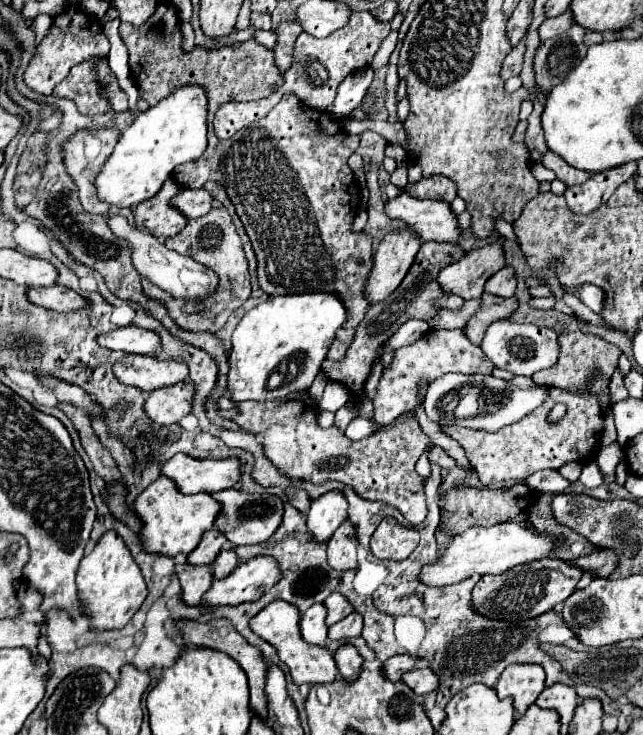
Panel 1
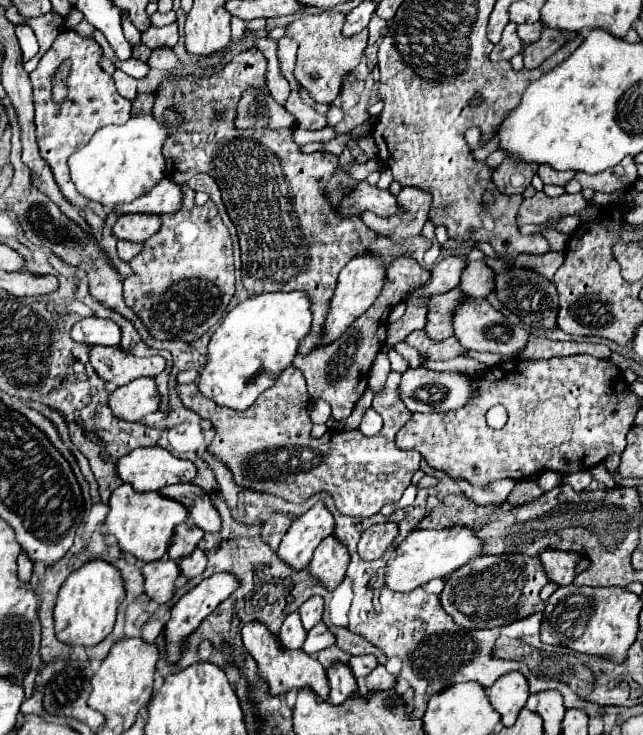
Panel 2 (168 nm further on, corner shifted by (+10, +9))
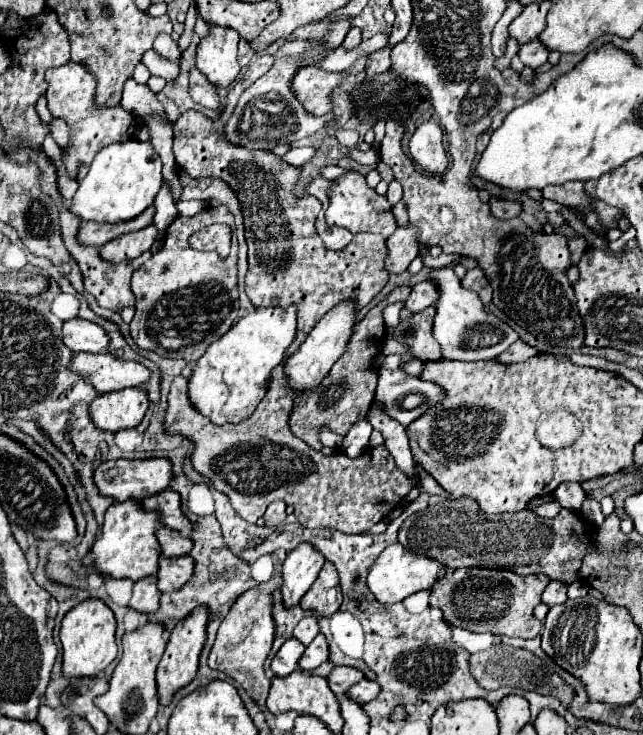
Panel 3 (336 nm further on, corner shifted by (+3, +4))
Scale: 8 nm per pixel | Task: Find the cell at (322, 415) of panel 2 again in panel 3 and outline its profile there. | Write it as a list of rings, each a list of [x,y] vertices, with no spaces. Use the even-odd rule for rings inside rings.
[[[322,429],[320,431],[320,441],[322,441],[322,445],[324,447],[330,447],[330,449],[340,449],[340,445],[342,445],[342,437],[340,435],[336,435],[336,433],[330,433],[328,429]]]

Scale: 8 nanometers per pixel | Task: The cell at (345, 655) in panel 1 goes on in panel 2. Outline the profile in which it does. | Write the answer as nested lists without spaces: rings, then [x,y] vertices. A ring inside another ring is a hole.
[[[335,660],[331,664],[331,668],[327,670],[327,678],[329,678],[329,700],[333,704],[341,704],[345,698],[349,698],[353,692],[357,692],[357,682],[353,672],[349,672],[349,664]]]

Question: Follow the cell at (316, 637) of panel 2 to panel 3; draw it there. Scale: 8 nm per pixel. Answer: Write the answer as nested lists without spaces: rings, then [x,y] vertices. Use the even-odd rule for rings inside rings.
[[[318,635],[304,651],[304,655],[298,661],[300,671],[314,671],[328,659],[328,643],[322,635]]]

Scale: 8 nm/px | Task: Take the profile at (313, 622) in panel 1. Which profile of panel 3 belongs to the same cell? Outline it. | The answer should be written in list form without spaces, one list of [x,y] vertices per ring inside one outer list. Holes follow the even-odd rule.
[[[294,637],[288,639],[272,659],[272,665],[270,665],[272,673],[278,677],[286,677],[298,667],[298,659],[302,657],[302,653],[304,653],[304,645]]]

